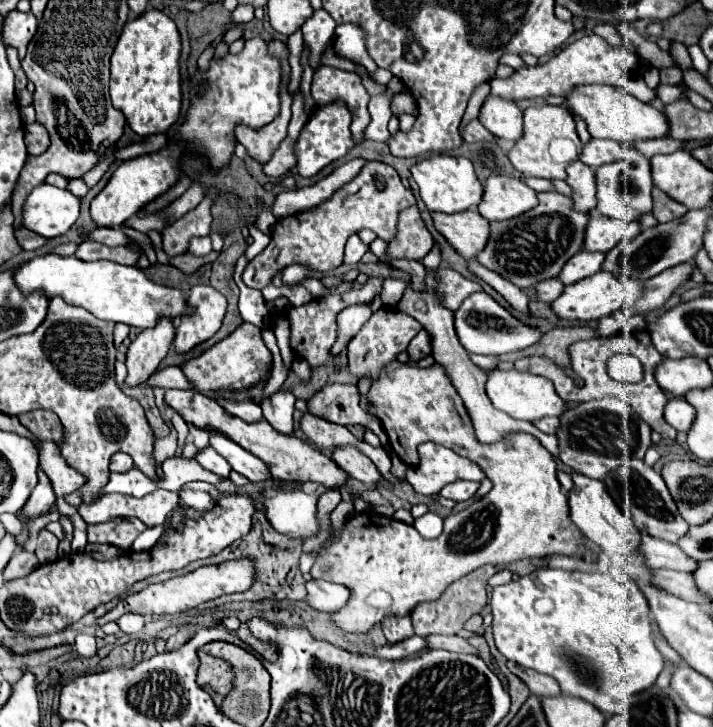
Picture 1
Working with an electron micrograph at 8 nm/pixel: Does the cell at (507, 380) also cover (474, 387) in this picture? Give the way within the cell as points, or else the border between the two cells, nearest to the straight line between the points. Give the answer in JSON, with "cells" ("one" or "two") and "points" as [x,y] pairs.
{"cells":"two","points":[[487,372],[488,380],[485,384],[485,390],[492,405],[496,409],[503,411],[506,415],[509,415],[512,419],[533,422]]}

